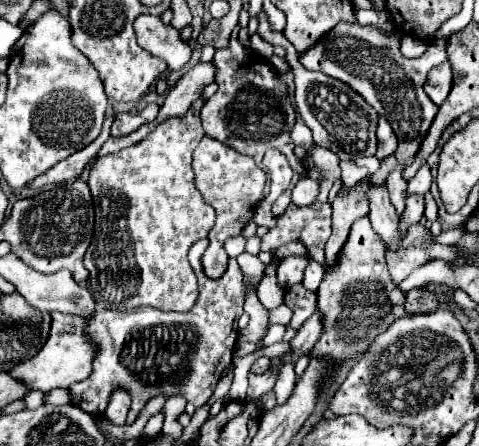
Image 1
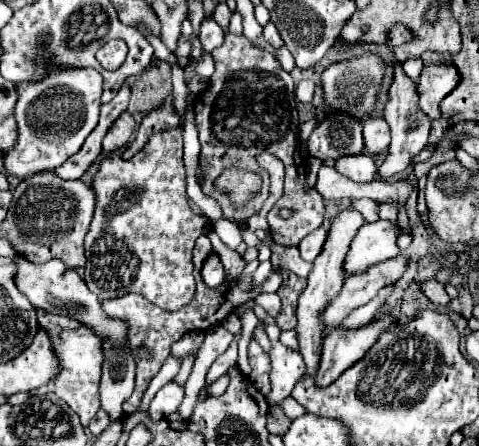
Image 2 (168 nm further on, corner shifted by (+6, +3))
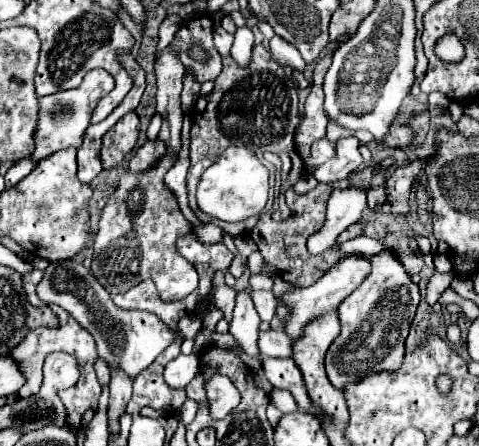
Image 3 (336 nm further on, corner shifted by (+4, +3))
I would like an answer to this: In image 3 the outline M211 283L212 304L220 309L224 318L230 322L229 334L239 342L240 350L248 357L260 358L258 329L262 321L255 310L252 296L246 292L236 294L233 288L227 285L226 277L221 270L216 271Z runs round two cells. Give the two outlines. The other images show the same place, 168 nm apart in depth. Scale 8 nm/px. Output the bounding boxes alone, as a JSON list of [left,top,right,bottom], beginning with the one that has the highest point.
[[211,270,236,322],[228,292,262,359]]

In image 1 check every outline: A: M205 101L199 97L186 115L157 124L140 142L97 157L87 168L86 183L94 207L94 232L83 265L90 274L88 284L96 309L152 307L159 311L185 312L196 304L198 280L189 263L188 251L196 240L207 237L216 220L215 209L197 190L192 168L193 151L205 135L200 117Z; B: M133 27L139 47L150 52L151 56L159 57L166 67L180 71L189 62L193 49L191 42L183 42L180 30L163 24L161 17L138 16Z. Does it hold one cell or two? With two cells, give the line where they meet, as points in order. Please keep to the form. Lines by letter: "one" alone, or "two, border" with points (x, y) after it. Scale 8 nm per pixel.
A: one
B: one

